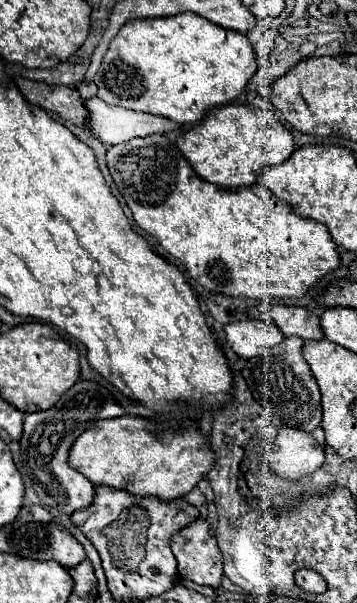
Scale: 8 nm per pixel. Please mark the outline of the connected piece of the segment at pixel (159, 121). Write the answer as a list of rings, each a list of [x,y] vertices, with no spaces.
[[[98,96],[84,102],[90,112],[90,126],[94,138],[104,144],[120,144],[128,142],[128,138],[148,136],[148,134],[166,134],[172,130],[180,130],[182,126],[154,114],[134,112],[120,106],[110,106],[102,102]]]

